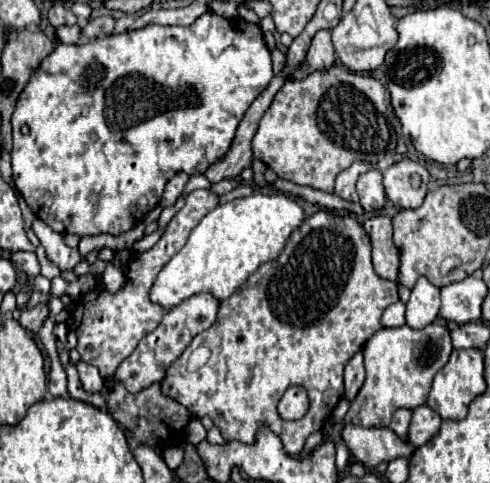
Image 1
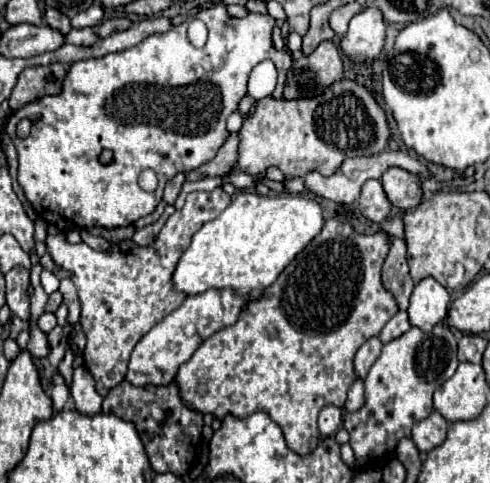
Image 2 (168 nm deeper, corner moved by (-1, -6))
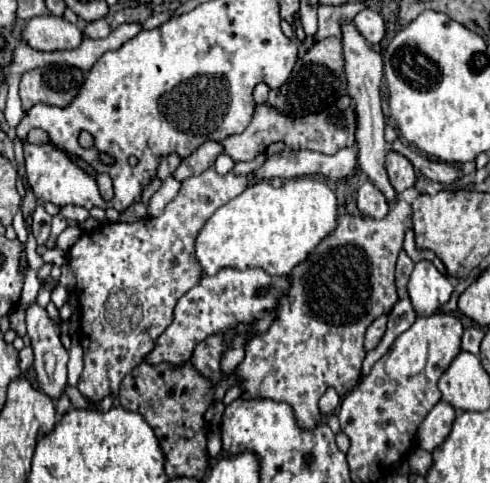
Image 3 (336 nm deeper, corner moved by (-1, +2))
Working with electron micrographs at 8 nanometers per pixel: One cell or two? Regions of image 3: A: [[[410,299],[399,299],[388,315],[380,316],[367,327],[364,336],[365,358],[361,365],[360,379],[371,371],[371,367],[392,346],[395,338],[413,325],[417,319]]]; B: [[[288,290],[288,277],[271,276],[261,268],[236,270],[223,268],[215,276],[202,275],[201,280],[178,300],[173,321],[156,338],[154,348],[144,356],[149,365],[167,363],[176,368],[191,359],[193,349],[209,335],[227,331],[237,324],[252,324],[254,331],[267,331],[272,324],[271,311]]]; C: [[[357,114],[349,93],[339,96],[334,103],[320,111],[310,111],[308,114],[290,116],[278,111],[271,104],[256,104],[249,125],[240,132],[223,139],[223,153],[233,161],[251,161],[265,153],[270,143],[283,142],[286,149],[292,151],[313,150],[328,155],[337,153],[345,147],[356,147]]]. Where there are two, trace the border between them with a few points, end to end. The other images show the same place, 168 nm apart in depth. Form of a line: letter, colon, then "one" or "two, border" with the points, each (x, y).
A: two, border (387, 315), (384, 332), (378, 344), (365, 352)
B: one
C: one

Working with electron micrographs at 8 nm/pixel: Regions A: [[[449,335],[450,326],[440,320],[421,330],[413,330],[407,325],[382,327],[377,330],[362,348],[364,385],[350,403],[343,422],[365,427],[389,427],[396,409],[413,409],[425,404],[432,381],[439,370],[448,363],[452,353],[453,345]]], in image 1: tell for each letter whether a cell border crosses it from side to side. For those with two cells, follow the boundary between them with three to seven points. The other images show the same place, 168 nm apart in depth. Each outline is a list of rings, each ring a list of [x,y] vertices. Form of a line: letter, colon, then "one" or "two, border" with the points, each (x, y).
A: one

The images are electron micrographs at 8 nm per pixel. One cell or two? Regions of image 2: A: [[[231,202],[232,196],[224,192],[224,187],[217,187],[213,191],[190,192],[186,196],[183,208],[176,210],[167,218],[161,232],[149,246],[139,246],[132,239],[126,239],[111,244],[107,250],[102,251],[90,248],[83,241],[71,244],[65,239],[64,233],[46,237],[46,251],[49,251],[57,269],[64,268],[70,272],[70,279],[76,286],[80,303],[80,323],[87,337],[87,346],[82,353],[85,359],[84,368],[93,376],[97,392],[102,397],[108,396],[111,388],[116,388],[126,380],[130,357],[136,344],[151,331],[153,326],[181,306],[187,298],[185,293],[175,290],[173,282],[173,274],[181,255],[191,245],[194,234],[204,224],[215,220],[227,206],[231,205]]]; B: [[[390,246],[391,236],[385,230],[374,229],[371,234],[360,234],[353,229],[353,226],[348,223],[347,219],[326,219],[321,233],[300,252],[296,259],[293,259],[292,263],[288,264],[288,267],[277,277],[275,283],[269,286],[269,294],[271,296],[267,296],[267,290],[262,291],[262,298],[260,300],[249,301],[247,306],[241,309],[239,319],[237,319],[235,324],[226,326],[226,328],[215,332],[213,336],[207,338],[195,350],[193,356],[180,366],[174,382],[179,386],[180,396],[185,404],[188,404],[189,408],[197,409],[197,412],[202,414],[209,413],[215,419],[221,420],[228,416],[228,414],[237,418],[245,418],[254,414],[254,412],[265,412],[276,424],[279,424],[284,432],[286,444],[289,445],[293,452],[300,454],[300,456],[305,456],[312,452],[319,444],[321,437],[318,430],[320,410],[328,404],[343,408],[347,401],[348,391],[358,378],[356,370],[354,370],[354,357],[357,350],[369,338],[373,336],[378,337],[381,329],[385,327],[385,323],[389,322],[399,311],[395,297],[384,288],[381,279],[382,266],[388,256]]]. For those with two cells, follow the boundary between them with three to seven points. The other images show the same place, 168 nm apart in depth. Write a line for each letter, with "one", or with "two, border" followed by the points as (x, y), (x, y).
A: one
B: one

